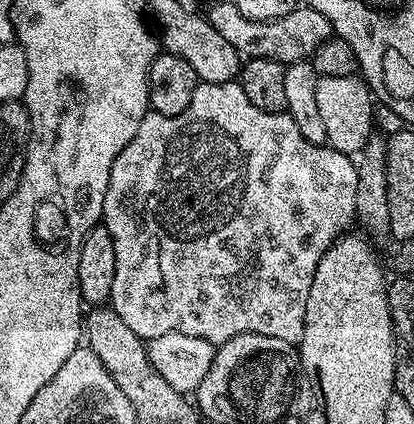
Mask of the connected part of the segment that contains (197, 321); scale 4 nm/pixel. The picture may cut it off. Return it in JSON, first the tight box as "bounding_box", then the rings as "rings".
{"bounding_box":[101,80,357,347],"rings":[[[238,80],[226,81],[220,85],[208,81],[200,83],[193,91],[193,103],[189,103],[189,107],[185,107],[185,111],[181,111],[181,115],[166,117],[160,113],[149,111],[141,119],[141,127],[137,127],[137,135],[133,135],[133,139],[129,139],[129,143],[125,143],[125,151],[121,151],[121,155],[117,155],[117,159],[113,163],[113,171],[109,171],[109,187],[105,191],[101,224],[109,231],[109,235],[113,239],[113,255],[117,255],[117,271],[113,275],[110,308],[114,309],[117,315],[121,315],[125,327],[129,327],[129,331],[133,331],[133,335],[144,339],[160,337],[166,333],[180,333],[181,335],[200,337],[218,347],[225,344],[229,339],[233,339],[233,335],[256,333],[257,335],[269,335],[273,339],[298,343],[303,334],[305,299],[309,299],[309,287],[313,287],[313,275],[317,271],[317,263],[321,263],[321,255],[325,255],[325,251],[329,251],[331,244],[338,241],[344,230],[350,226],[347,224],[352,224],[355,221],[355,204],[357,203],[357,171],[355,167],[356,162],[348,154],[339,153],[326,144],[314,145],[304,135],[301,135],[301,131],[297,129],[297,124],[294,123],[288,112],[270,113],[253,107],[253,103],[249,103],[249,99],[245,96],[245,91],[240,87]]]}

